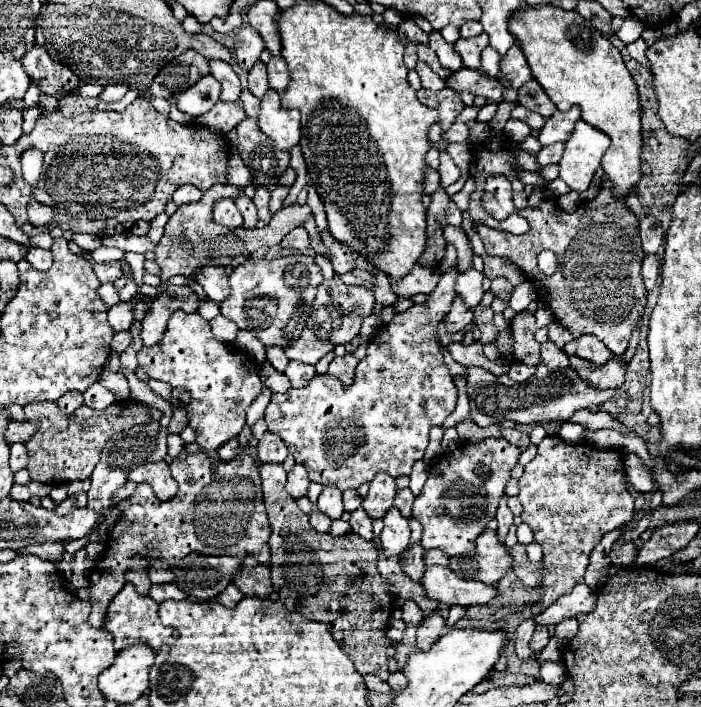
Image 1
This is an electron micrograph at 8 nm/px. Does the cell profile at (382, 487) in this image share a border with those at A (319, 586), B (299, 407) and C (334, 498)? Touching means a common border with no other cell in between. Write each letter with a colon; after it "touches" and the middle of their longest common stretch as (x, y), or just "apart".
A: apart
B: touches (383, 472)
C: apart

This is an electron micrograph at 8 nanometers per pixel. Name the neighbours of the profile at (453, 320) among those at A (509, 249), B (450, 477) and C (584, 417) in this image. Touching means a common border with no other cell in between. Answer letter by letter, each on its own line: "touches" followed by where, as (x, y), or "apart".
A: apart
B: apart
C: apart

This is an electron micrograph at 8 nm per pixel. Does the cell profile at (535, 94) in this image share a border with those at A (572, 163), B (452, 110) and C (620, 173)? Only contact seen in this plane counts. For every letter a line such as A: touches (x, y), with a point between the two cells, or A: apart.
A: apart
B: apart
C: touches (545, 92)

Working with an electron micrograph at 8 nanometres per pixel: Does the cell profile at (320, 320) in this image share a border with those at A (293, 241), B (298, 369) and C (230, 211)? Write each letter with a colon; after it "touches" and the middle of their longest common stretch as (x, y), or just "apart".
A: apart
B: apart
C: apart

